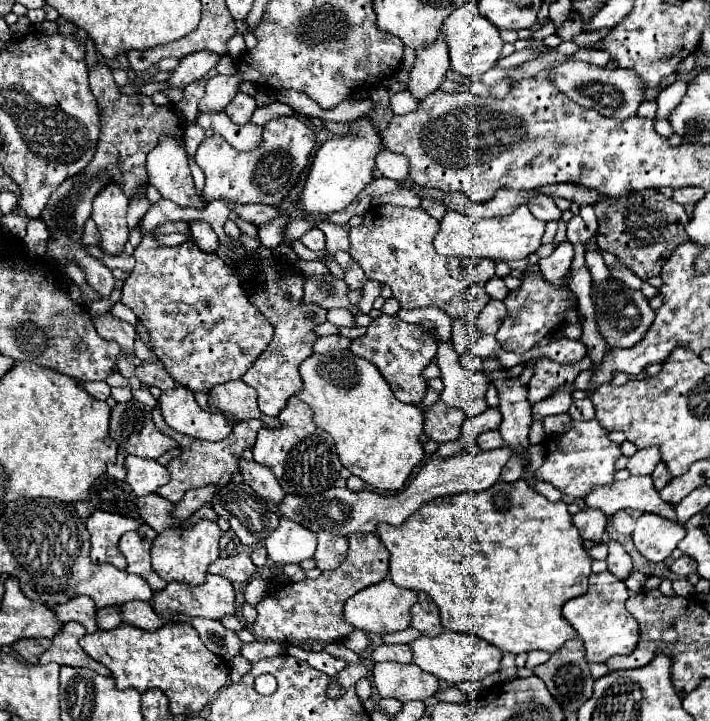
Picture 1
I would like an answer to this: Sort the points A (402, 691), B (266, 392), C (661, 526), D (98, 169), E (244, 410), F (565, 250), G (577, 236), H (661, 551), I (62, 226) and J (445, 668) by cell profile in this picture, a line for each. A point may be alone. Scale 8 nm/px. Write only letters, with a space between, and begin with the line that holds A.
A
B
C H
D I
E
F
G
J

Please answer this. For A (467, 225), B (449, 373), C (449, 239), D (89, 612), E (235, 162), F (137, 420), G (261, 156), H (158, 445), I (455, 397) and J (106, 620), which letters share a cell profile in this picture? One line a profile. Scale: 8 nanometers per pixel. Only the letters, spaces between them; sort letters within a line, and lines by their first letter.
A C
B I
D
E G
F H
J

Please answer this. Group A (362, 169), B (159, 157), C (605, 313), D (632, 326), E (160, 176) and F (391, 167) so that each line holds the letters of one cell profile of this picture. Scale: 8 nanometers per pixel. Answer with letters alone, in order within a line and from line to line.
A
B E
C D
F

